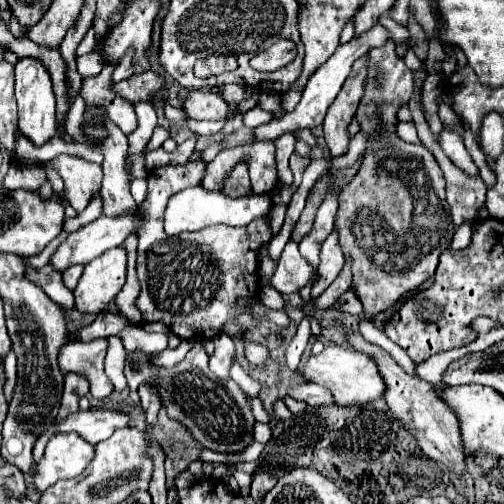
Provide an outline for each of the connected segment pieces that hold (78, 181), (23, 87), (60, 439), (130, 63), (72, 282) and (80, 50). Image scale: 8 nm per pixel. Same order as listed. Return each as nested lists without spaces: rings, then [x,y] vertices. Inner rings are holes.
[[[64,154],[54,158],[52,162],[64,178],[66,200],[77,212],[82,212],[90,198],[100,190],[100,166]]]
[[[32,58],[18,60],[18,64],[16,64],[16,98],[18,98],[18,130],[22,136],[26,136],[36,146],[42,146],[42,144],[50,142],[54,136],[58,136],[56,118],[54,118],[56,100],[54,100],[54,92],[52,92],[52,80],[50,80],[50,74],[46,72],[46,68],[38,60],[32,60]]]
[[[54,434],[44,450],[40,462],[32,470],[32,486],[38,492],[44,492],[46,486],[56,484],[58,480],[76,478],[92,460],[94,448],[78,434]]]
[[[130,48],[130,50],[126,52],[126,56],[122,58],[122,66],[116,68],[112,80],[115,83],[120,82],[120,80],[124,80],[124,78],[130,78],[134,72],[136,72],[136,68],[134,68],[134,50]]]
[[[78,264],[71,266],[62,273],[63,283],[68,289],[74,290],[77,286],[78,280],[83,272],[83,268],[83,265]]]
[[[94,24],[90,26],[90,30],[86,32],[86,36],[82,38],[82,42],[78,44],[78,48],[76,48],[76,56],[82,56],[82,54],[88,54],[88,52],[92,52],[92,48],[94,48]]]

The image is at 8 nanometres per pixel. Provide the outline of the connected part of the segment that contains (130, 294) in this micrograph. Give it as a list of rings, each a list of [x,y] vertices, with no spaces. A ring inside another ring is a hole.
[[[130,234],[122,244],[124,248],[128,248],[128,274],[126,274],[126,284],[116,296],[116,304],[132,324],[142,326],[142,314],[136,306],[136,298],[140,294],[140,282],[136,276],[136,244],[138,244],[138,238],[134,234]]]

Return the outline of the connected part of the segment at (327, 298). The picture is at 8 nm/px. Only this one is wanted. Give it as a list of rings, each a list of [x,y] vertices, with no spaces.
[[[346,260],[344,266],[337,278],[318,298],[311,300],[314,308],[324,310],[330,307],[334,302],[347,291],[352,284],[351,260]]]

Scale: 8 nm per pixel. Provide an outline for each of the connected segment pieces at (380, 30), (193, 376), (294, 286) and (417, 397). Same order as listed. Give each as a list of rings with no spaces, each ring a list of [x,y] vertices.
[[[376,24],[376,26],[370,28],[366,34],[354,38],[352,42],[340,44],[340,46],[336,48],[336,52],[326,60],[326,64],[320,66],[320,70],[316,70],[316,74],[310,78],[306,90],[302,92],[302,98],[300,98],[298,106],[296,106],[292,112],[280,116],[278,120],[272,118],[268,124],[262,124],[262,126],[254,128],[254,132],[252,132],[254,140],[256,140],[256,142],[276,140],[276,138],[280,138],[282,134],[296,134],[298,130],[304,130],[304,128],[310,128],[310,130],[312,130],[312,128],[320,126],[320,124],[324,122],[324,114],[328,112],[328,106],[334,102],[334,98],[336,98],[336,94],[340,92],[344,80],[348,78],[352,62],[358,60],[358,58],[360,58],[362,54],[366,54],[368,50],[372,50],[374,46],[384,46],[386,42],[388,42],[388,30],[386,30],[384,26],[380,26],[380,24]]]
[[[196,342],[196,346],[180,362],[180,366],[172,368],[154,366],[150,354],[144,354],[140,350],[128,352],[124,374],[132,392],[136,392],[140,384],[154,386],[162,400],[162,406],[166,408],[168,418],[184,424],[194,440],[200,442],[204,448],[222,454],[240,454],[252,442],[256,420],[250,410],[248,396],[236,382],[220,380],[210,372],[208,354],[204,352],[200,342]]]
[[[290,238],[272,278],[260,276],[260,286],[262,288],[272,286],[280,294],[290,294],[290,292],[298,292],[302,286],[306,286],[308,282],[314,282],[314,280],[316,280],[316,276],[312,276],[312,266],[300,256],[298,242],[294,242]]]
[[[348,332],[346,334],[346,340],[348,344],[358,350],[358,352],[364,352],[368,356],[374,356],[376,358],[376,364],[380,366],[380,374],[384,374],[384,382],[388,386],[388,390],[384,392],[384,398],[390,406],[390,410],[394,412],[394,416],[410,430],[412,436],[416,436],[418,440],[418,446],[422,448],[422,452],[426,456],[430,456],[432,460],[438,460],[438,462],[444,462],[446,468],[456,474],[456,476],[462,476],[464,470],[466,470],[466,454],[464,454],[464,444],[460,442],[460,426],[458,426],[458,420],[456,416],[452,414],[452,410],[448,412],[446,404],[436,396],[436,390],[430,382],[414,376],[414,374],[408,374],[404,372],[402,366],[398,366],[388,352],[384,352],[380,346],[376,344],[370,344],[368,340],[364,340],[364,336],[360,336],[358,332]]]

